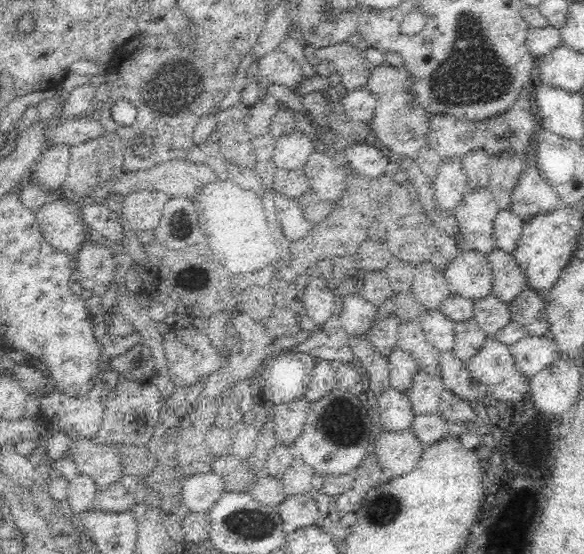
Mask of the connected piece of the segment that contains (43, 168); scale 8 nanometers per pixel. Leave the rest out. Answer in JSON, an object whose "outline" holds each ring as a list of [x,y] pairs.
{"outline":[[[63,144],[49,146],[42,152],[36,164],[35,183],[52,195],[60,194],[62,184],[69,172],[70,147]]]}

